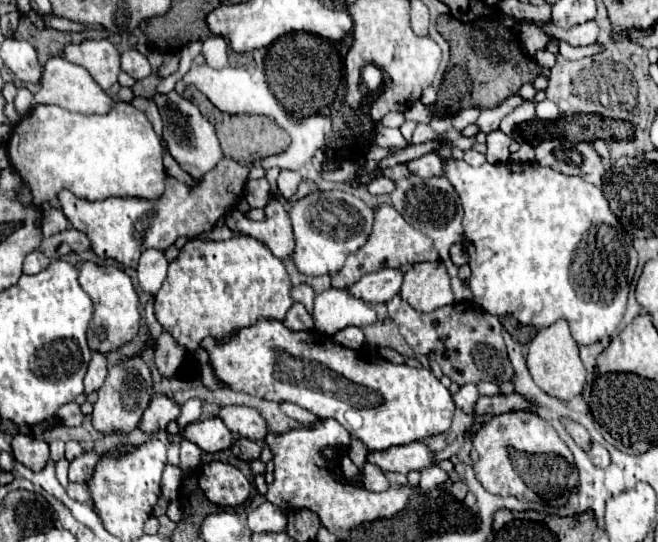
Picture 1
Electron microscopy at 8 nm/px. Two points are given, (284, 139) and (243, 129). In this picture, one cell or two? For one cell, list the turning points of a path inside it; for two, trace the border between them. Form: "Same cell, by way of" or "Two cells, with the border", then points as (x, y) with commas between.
Same cell, by way of (262, 139)

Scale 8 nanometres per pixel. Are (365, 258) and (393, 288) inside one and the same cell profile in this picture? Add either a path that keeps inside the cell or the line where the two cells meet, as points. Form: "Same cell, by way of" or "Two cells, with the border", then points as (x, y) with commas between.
Two cells, with the border (348, 289), (350, 288), (350, 286), (356, 284), (358, 280), (361, 280), (366, 274), (377, 272), (382, 268), (401, 267)

